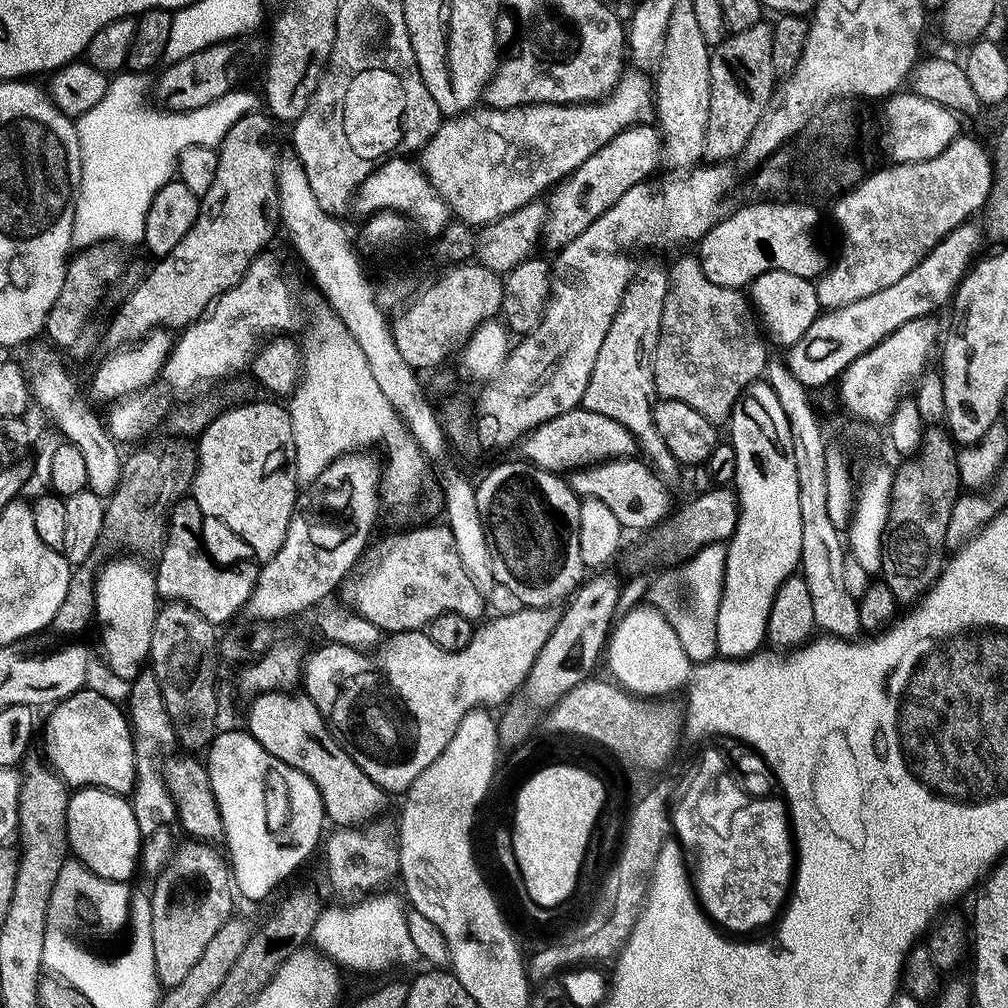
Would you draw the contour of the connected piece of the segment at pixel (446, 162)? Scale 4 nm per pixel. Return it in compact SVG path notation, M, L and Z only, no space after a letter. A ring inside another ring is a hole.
M625 71L620 81L616 84L615 90L603 100L597 100L591 104L525 104L522 108L489 108L487 106L477 107L475 110L465 112L463 116L454 116L443 121L441 128L436 136L430 138L418 156L420 169L428 175L428 180L436 188L436 192L448 203L451 215L457 221L469 226L485 226L494 223L495 220L506 218L508 214L514 214L520 207L526 206L530 201L543 197L553 186L560 183L564 177L571 174L590 154L602 150L620 132L631 128L633 124L639 124L645 119L647 112L651 113L654 108L654 84L640 72Z

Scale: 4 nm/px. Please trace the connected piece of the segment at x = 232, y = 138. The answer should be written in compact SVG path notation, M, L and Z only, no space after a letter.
M260 110L243 116L238 122L234 122L234 126L230 126L226 138L219 141L218 151L220 157L218 158L218 174L216 175L214 186L210 186L210 190L200 200L200 209L198 210L197 220L190 226L190 230L186 236L182 238L168 254L159 257L159 260L156 262L157 265L149 272L148 277L146 277L125 300L124 305L121 306L116 317L113 318L108 329L104 332L104 344L108 347L108 350L127 348L135 344L137 340L143 340L144 337L149 336L152 332L157 330L183 330L187 328L188 325L199 320L200 317L205 315L205 313L211 309L212 305L219 300L222 294L226 294L226 290L230 290L246 275L250 265L261 255L260 251L275 238L276 227L279 229L282 224L280 216L280 166L282 160L281 157L276 157L276 127L278 127L277 121L273 119L271 115L265 114Z

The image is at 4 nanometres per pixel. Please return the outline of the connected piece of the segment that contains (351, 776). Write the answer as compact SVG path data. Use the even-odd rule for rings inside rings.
M291 691L261 692L259 696L251 701L252 705L248 708L247 732L249 732L266 751L274 754L274 758L286 762L286 766L294 766L294 770L306 774L306 778L310 778L310 782L314 782L314 786L322 798L324 815L331 823L332 820L336 823L335 827L337 829L355 828L375 821L377 817L379 817L376 815L384 808L384 799L386 799L384 789L379 788L379 786L362 771L358 766L358 762L354 762L354 758L350 758L350 754L346 754L346 750L342 750L342 746L336 741L334 734L328 728L327 722L322 718L318 706L314 706L314 702L310 697L306 694L299 694L300 696L292 695L296 694L293 694Z

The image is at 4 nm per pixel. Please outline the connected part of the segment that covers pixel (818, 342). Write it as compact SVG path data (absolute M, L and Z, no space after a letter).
M976 222L959 224L906 278L894 282L894 286L886 286L878 290L878 294L870 294L866 298L858 298L858 302L850 302L850 306L842 306L831 310L821 311L813 325L802 334L798 342L791 345L786 350L786 363L791 372L807 390L814 388L824 388L828 383L835 381L843 376L844 371L854 363L862 354L866 354L874 346L878 346L887 336L894 334L906 322L917 320L923 316L931 317L932 312L936 312L951 296L957 295L960 282L968 275L970 265L977 259L976 251L980 248L980 236L982 240L982 228L976 225Z

